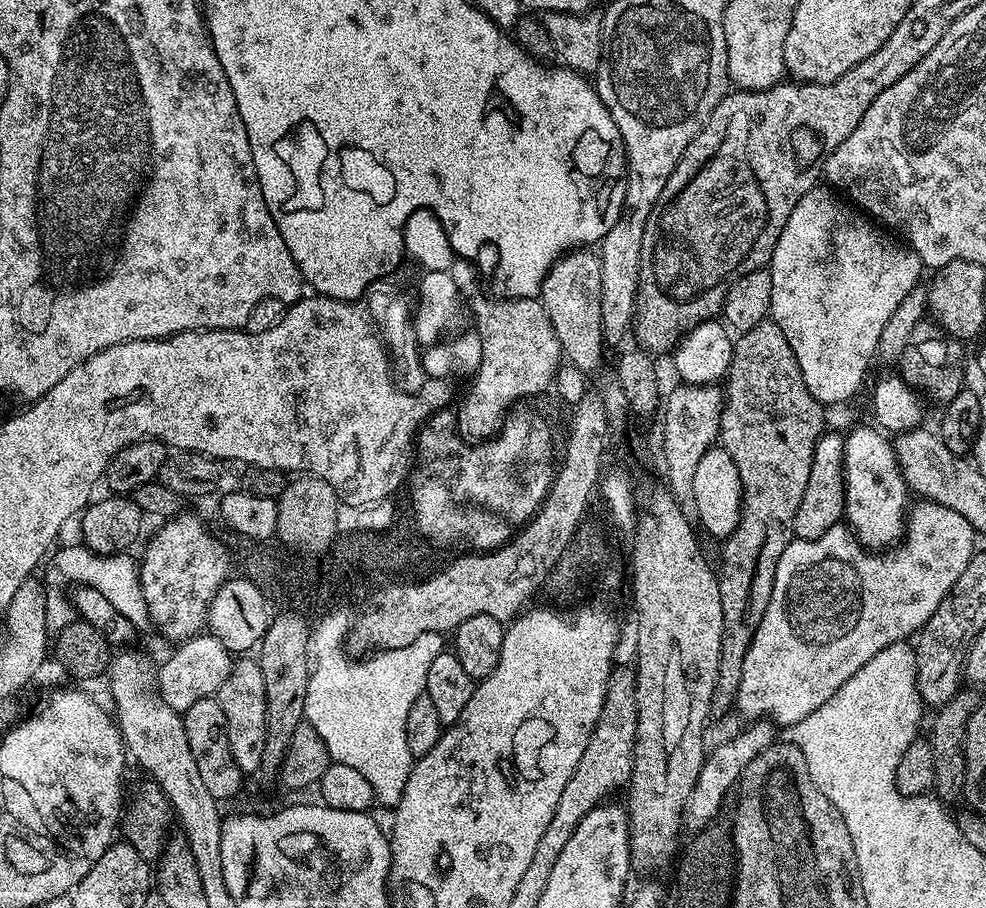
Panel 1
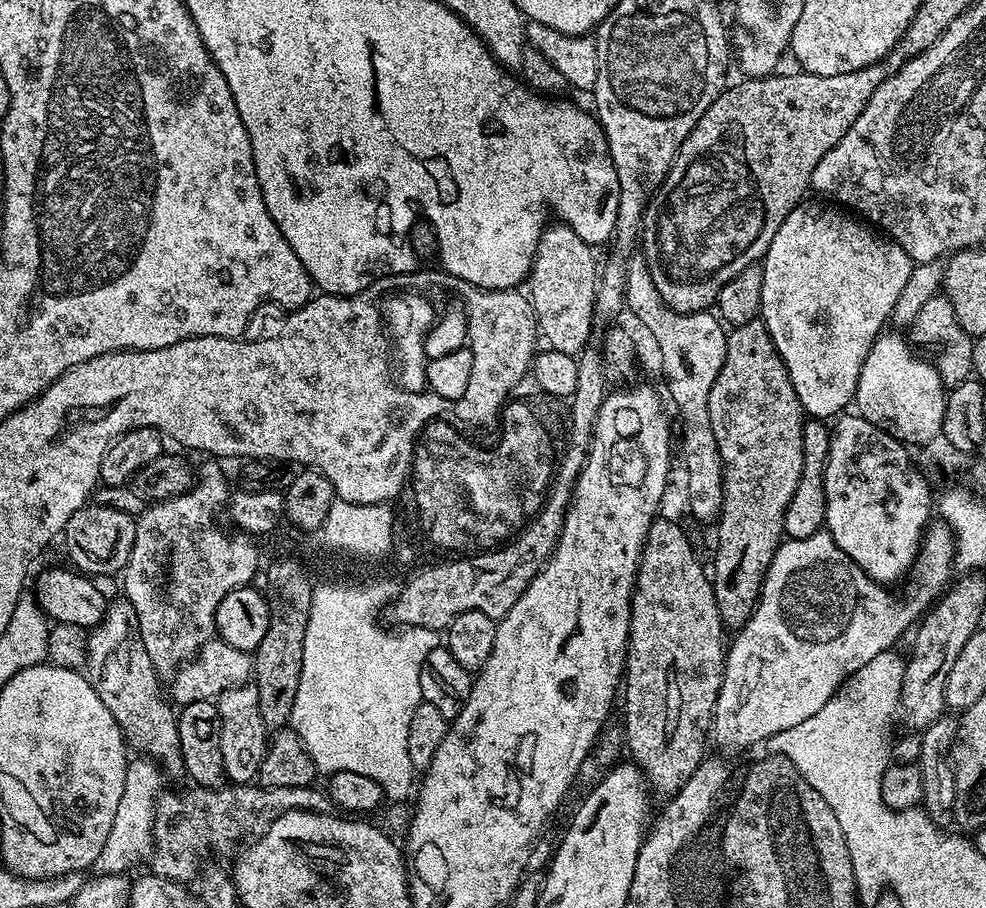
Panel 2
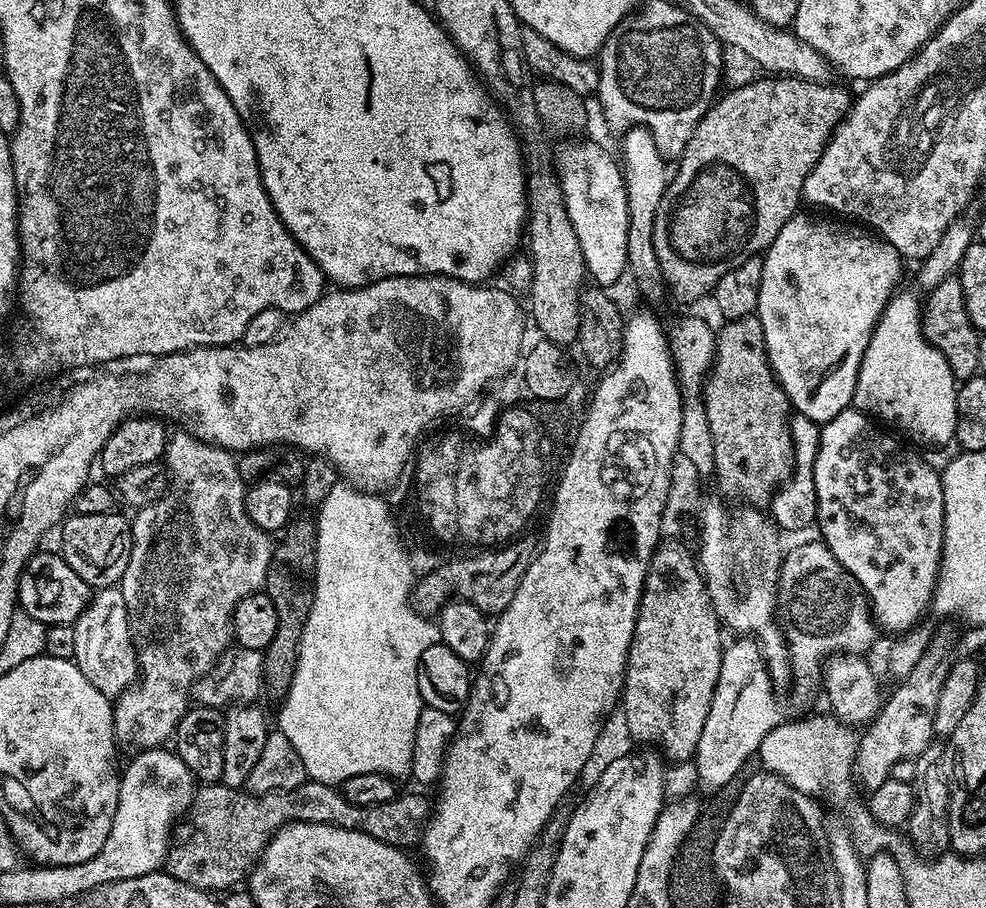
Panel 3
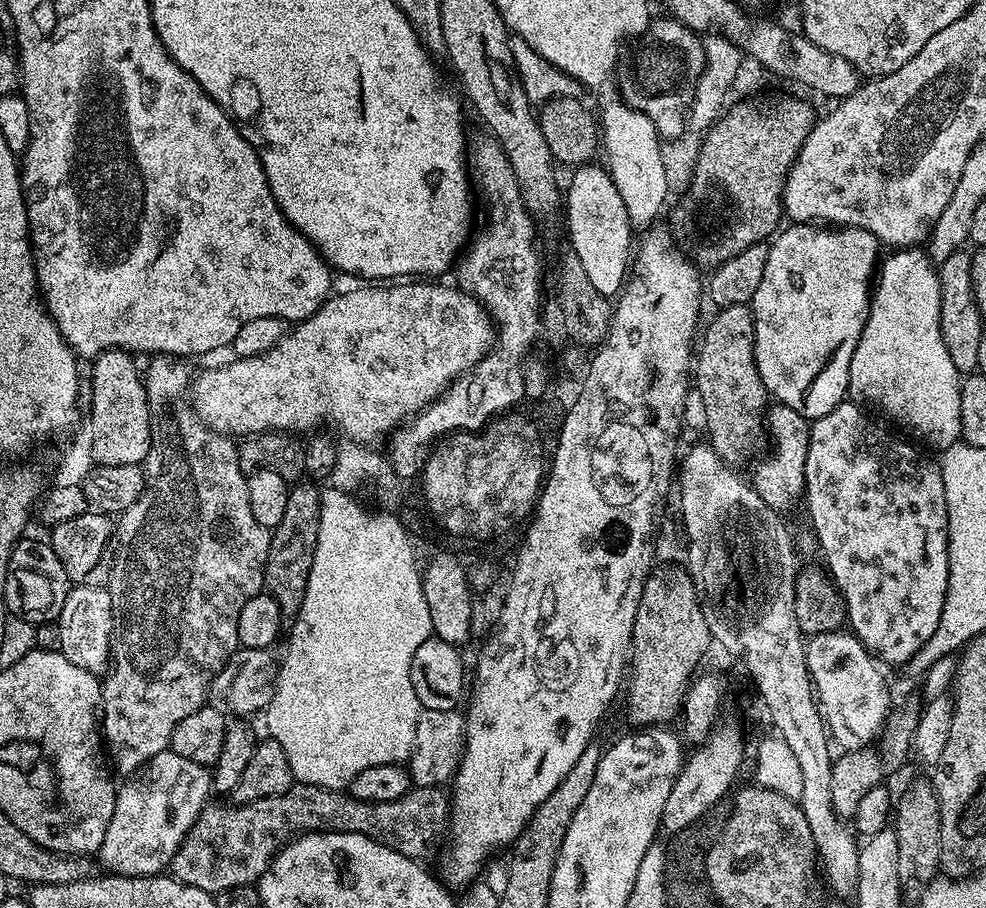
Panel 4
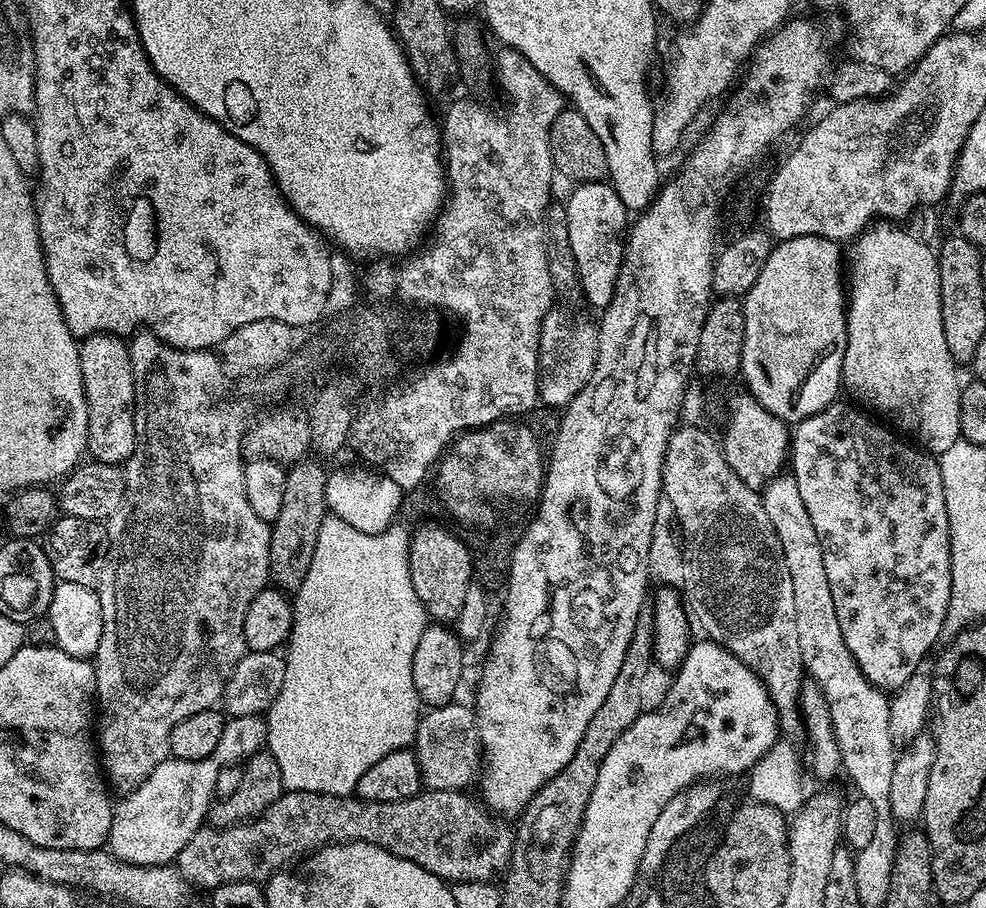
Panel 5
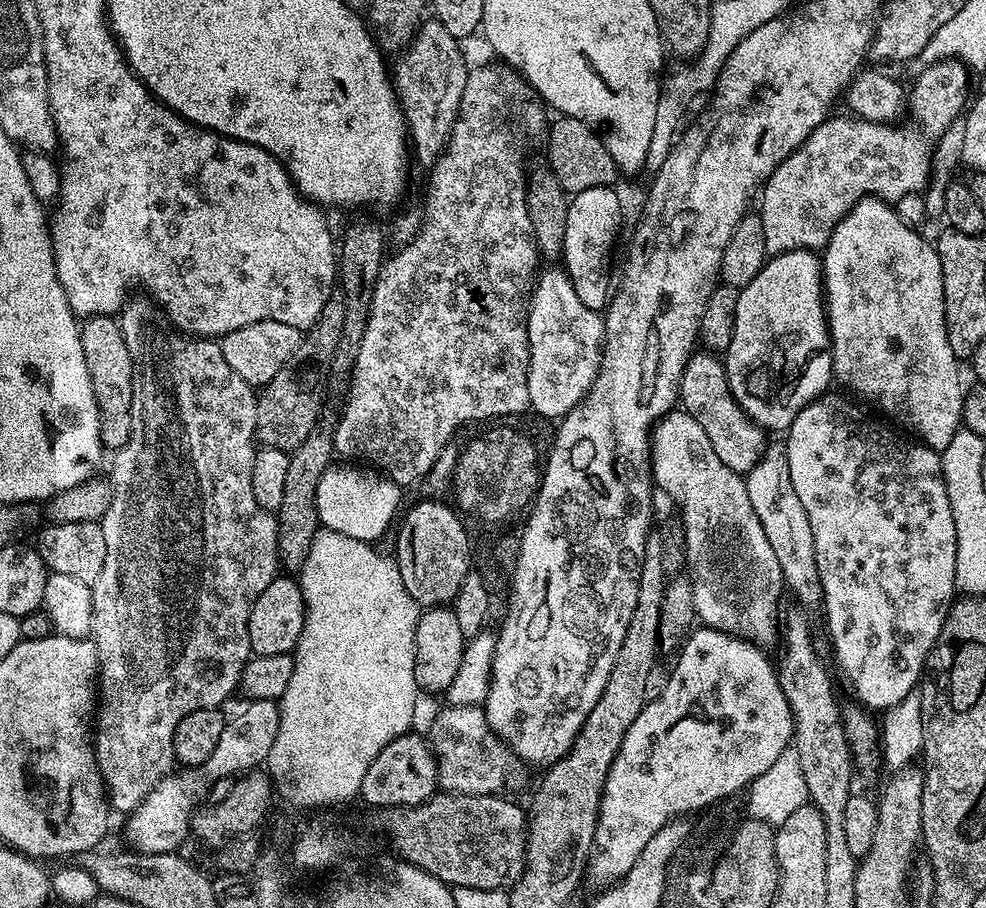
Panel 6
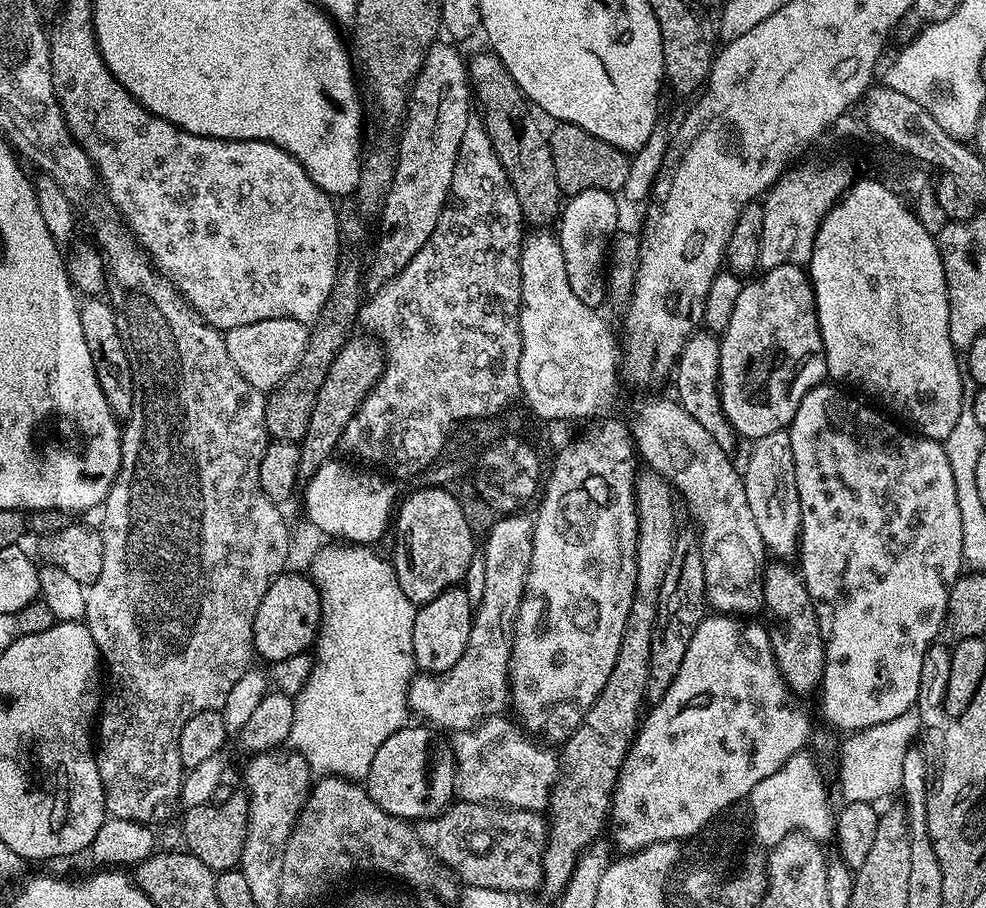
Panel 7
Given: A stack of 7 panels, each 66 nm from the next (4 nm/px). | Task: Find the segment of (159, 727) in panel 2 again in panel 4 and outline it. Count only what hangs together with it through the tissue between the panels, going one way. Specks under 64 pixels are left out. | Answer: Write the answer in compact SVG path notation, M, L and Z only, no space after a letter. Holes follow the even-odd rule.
M76 586L65 598L58 617L61 652L74 666L93 674L107 673L114 652L114 613L112 593L107 587Z

